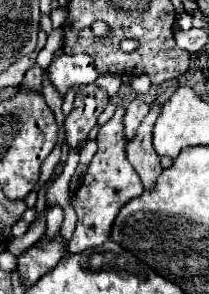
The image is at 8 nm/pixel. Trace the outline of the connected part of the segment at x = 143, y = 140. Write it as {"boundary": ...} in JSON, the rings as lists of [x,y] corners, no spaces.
{"boundary":[[[154,100],[150,106],[150,112],[142,120],[136,136],[132,140],[128,140],[128,144],[126,144],[126,158],[138,172],[146,190],[156,184],[156,180],[162,172],[160,156],[154,152],[154,146],[152,146],[152,130],[154,130],[154,122],[158,120],[160,112],[162,112],[162,104]]]}

